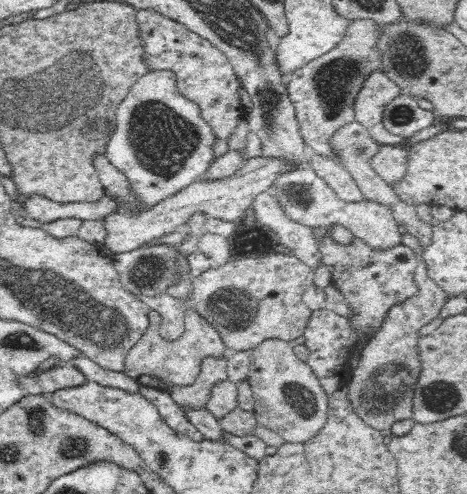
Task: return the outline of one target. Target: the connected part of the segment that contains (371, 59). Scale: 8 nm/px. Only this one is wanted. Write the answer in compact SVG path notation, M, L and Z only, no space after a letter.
M369 19L350 21L343 39L331 51L312 59L286 79L289 100L293 104L303 142L311 145L321 156L340 162L329 139L339 127L354 121L354 97L367 77L381 69L380 51L376 49L381 28L382 25Z

